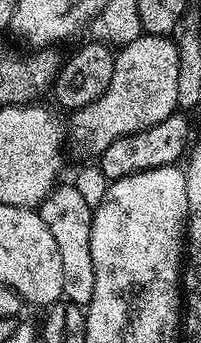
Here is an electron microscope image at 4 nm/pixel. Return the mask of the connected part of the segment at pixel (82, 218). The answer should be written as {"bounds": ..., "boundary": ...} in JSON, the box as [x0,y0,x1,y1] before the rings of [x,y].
{"bounds":[38,182,95,305],"boundary":[[[72,182],[61,183],[53,189],[51,195],[38,205],[42,222],[46,222],[46,230],[54,234],[54,243],[58,245],[58,254],[62,258],[62,274],[64,275],[63,299],[71,304],[88,305],[94,294],[95,272],[92,257],[92,214],[93,209],[86,204],[82,195],[78,194]]]}

